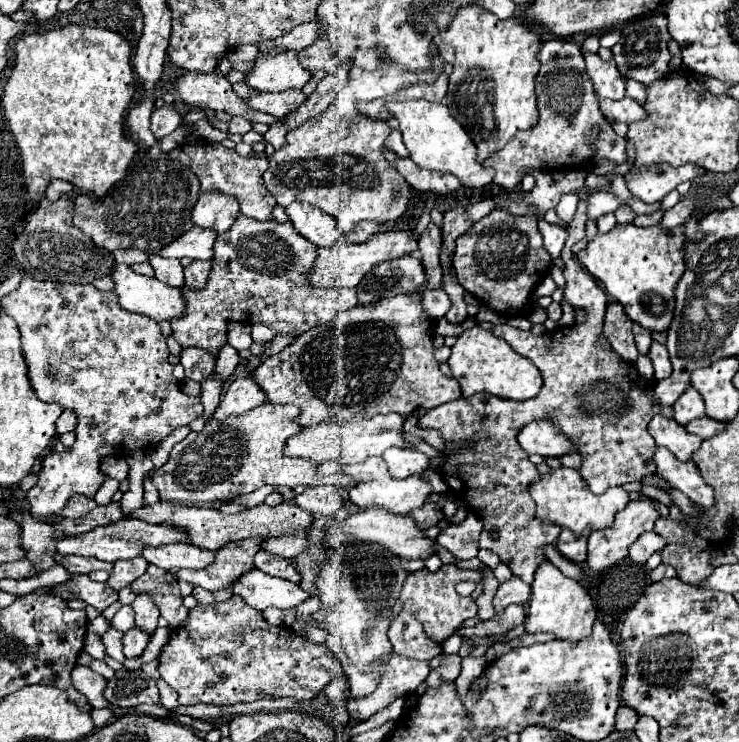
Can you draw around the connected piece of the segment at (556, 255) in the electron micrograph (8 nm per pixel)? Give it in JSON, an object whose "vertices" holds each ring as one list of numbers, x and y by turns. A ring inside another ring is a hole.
{"vertices":[[543,218,539,220,539,232,543,236,543,246,545,250,551,254,551,260,555,266,559,266,563,270,563,260,561,260,561,250,565,244,565,228,563,226,553,226,549,222,545,222]]}

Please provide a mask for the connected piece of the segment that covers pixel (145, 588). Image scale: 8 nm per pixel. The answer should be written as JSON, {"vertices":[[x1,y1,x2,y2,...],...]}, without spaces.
{"vertices":[[149,566,149,570,137,578,137,582,131,584,133,592,147,592,155,604,161,610,161,616,169,622,169,628,177,628,189,614,189,610,183,606,183,598,179,594,177,578,157,566]]}

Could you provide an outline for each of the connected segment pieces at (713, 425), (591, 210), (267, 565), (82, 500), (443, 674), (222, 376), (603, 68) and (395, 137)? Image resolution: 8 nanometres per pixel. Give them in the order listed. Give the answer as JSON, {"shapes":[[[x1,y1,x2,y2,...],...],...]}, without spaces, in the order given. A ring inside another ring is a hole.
{"shapes":[[[697,418,697,420,693,420,693,422,689,422,687,426,685,426,689,432,693,432,693,434,697,434,697,436,701,436,701,438,711,438,711,436,715,436,715,434,719,434,721,430,723,430,723,426,721,426,721,422,715,422,715,420,711,420,711,418]],[[595,192,595,194,589,198,587,218,597,220,597,218,603,216,603,214,615,212,619,206,621,206,621,202,619,202,619,198,617,198,613,192]],[[261,550,261,554,257,554,255,562,257,562,257,568,269,576,277,576,277,578,301,584,301,574,297,572,297,568,287,558,279,558,279,556,269,554,267,550]],[[77,496,71,498,65,506,65,510,61,512,61,516,65,518,83,518,87,516,91,510,95,508,95,500,93,498,85,498,85,496]],[[449,654,445,656,443,664,433,668,431,674,427,676,427,684,433,688,433,686,439,686,441,682,453,682,461,672,461,656,459,654]],[[225,344,219,352,219,358,217,358,217,364,215,364,215,370,213,370,213,376,219,380,219,382,227,382,229,376,235,372,239,364,239,354,237,350,231,346,231,344]],[[583,50,585,56,585,72,589,74,589,80,593,84,593,90,601,98,611,98,611,100,621,100,625,96,625,82,617,78,617,66,615,62,605,62,601,60,599,54]],[[393,130,393,132,389,134,389,138,385,140,385,146,387,146,391,152,395,152,397,156,401,156,401,158,409,156,409,150,405,148,403,138,401,138,401,132,399,132,399,130]]]}

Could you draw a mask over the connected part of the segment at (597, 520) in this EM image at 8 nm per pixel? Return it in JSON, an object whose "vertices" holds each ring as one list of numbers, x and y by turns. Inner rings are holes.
{"vertices":[[563,466,557,470,551,470,549,474,537,476,529,486,529,494,537,502,539,518,549,518,559,526,573,530,575,534,583,534,585,528,599,530,599,528,611,526,615,514,623,510,623,506,629,502,629,492,625,488,613,488,607,492,607,496,595,496,589,490,587,482,581,478,579,470,563,468]]}

